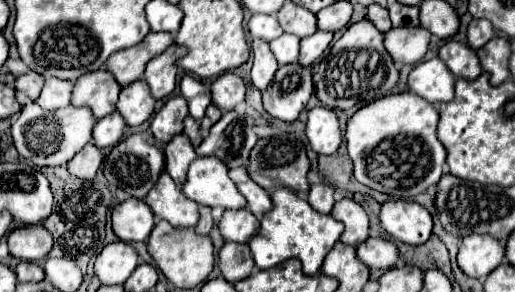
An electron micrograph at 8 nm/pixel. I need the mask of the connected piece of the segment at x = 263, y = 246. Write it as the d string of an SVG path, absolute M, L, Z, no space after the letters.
M279 187L273 191L271 199L273 199L273 209L265 213L265 217L261 219L259 233L249 241L255 265L259 269L271 269L291 257L297 257L303 263L303 271L307 275L315 275L321 269L325 255L339 241L343 225L331 215L315 211L305 199L297 197L297 193L293 193L291 189Z

